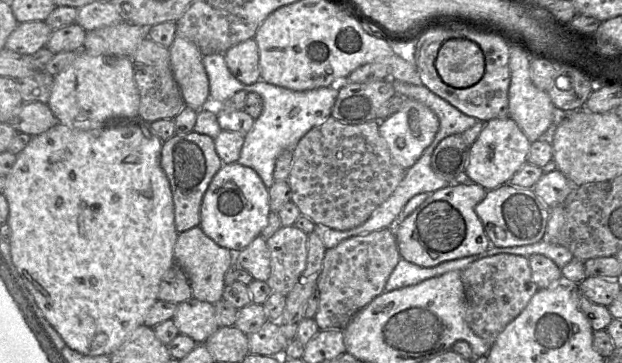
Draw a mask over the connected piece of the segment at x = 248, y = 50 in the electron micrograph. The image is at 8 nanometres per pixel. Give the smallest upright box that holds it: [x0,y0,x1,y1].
[224,38,260,85]

